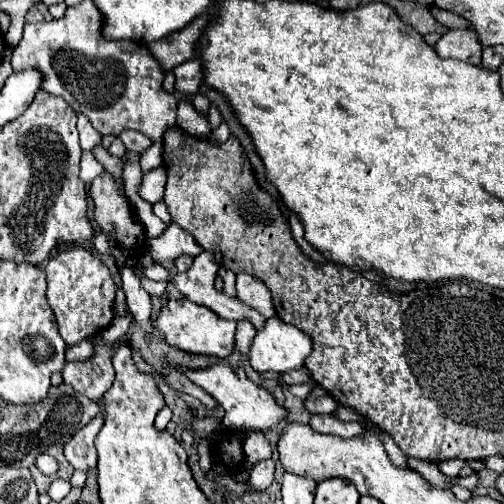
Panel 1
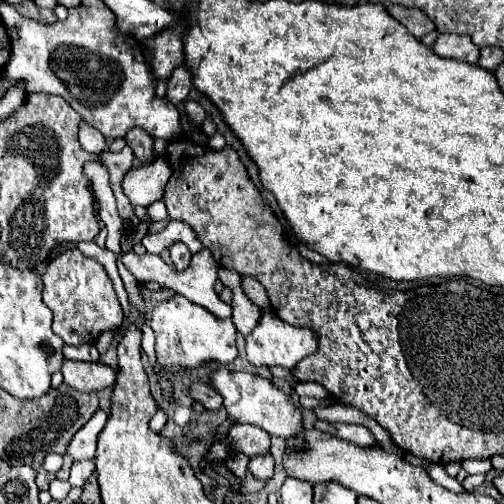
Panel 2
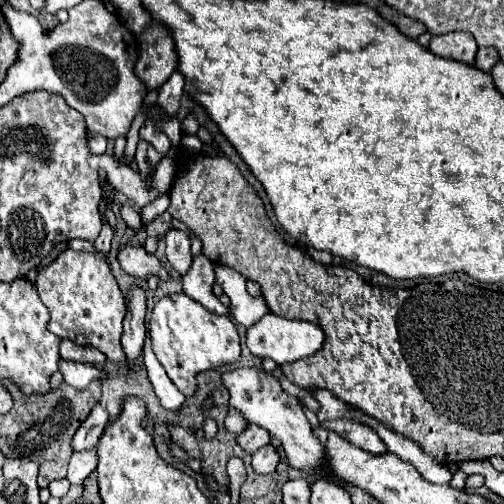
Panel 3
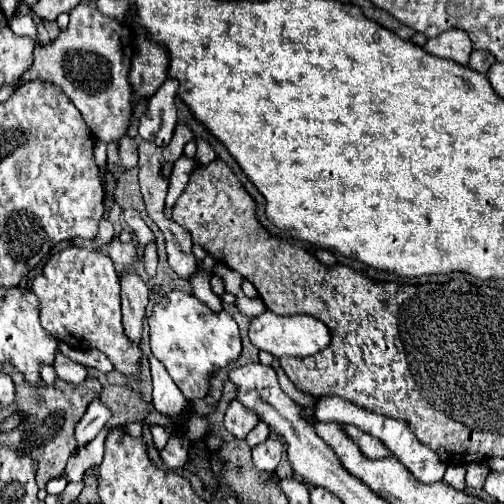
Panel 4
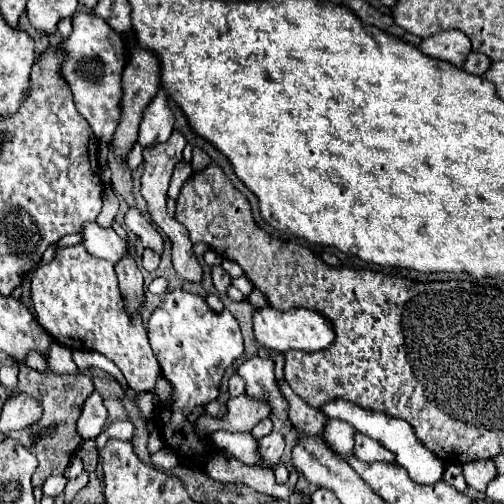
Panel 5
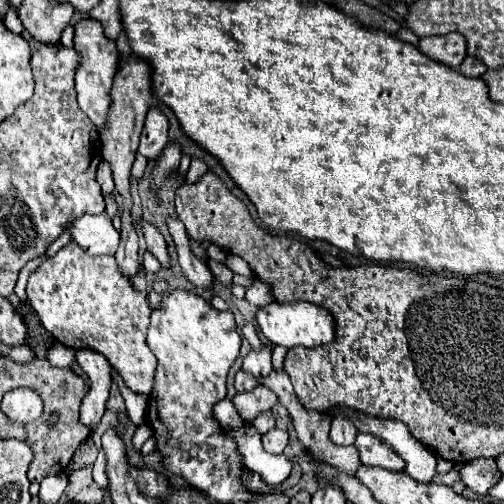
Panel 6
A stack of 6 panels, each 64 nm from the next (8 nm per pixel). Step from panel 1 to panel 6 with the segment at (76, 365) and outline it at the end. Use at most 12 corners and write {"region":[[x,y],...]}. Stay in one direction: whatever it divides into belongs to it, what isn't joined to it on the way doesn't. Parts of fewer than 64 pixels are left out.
{"region":[[56,342],[48,352],[48,362],[68,368],[74,350]]}

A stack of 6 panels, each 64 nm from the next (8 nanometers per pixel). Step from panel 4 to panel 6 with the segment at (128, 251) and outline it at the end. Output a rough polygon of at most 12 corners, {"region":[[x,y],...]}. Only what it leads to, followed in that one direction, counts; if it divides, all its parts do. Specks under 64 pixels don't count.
{"region":[[106,212],[76,218],[66,232],[90,256],[116,254],[120,234]]}

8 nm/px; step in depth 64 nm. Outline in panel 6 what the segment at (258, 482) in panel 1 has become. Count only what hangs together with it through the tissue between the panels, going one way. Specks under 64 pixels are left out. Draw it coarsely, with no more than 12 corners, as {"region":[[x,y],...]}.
{"region":[[272,428],[262,434],[262,444],[270,454],[282,454],[288,432]]}

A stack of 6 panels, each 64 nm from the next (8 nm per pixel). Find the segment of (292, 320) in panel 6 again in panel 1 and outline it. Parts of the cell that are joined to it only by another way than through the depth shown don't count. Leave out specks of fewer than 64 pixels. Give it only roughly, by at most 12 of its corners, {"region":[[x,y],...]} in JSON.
{"region":[[272,316],[256,332],[248,362],[258,372],[302,368],[312,340]]}

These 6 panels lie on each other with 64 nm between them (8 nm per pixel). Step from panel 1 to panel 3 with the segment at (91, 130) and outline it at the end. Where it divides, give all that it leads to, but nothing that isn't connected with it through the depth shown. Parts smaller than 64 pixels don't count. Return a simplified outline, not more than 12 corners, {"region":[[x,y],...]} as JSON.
{"region":[[88,132],[88,144],[94,154],[104,154],[106,138]]}

